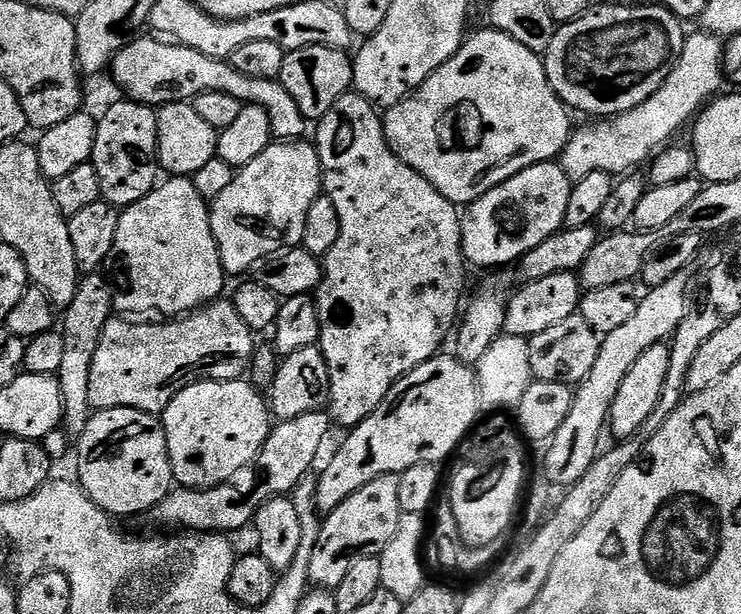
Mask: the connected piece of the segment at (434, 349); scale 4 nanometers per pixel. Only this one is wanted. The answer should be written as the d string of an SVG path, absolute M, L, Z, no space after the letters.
M355 90L348 91L315 125L316 137L314 143L316 152L320 155L320 165L324 171L324 182L322 185L323 195L334 202L334 210L338 210L340 222L340 233L338 242L330 246L330 250L322 257L324 277L320 279L320 287L314 293L314 299L318 306L318 318L320 319L320 352L326 358L326 366L330 370L330 415L337 425L340 424L344 430L357 428L367 416L386 398L386 394L395 384L408 376L410 370L422 366L426 361L432 359L441 351L444 339L449 339L450 333L457 327L458 317L462 312L462 300L460 295L464 292L464 268L466 261L462 250L462 230L460 229L461 213L457 205L451 204L445 196L438 194L422 174L418 174L406 162L402 162L390 150L390 146L384 137L384 121L377 105L371 100L360 95Z

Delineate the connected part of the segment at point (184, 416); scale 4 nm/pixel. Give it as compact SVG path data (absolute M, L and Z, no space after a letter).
M247 379L200 380L186 386L165 406L162 423L173 481L182 488L213 488L225 484L227 480L237 479L251 465L268 441L274 427L274 417L265 393Z

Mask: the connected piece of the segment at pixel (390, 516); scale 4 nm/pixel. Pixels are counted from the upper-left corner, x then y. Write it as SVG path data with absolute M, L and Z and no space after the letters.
M399 475L374 478L374 482L350 494L342 506L323 517L308 570L308 579L317 589L336 589L359 556L379 556L390 546L390 538L394 538L402 515L398 502L399 481Z

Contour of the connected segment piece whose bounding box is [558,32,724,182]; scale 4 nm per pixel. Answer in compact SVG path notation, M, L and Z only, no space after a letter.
M696 32L693 36L691 33L685 39L684 49L670 78L662 82L659 90L634 110L588 122L585 128L577 127L560 151L560 168L573 182L586 178L586 174L609 172L614 178L620 178L639 169L636 167L644 159L647 161L653 153L663 149L673 139L671 136L684 123L687 125L721 91L723 62L722 40L708 32Z

